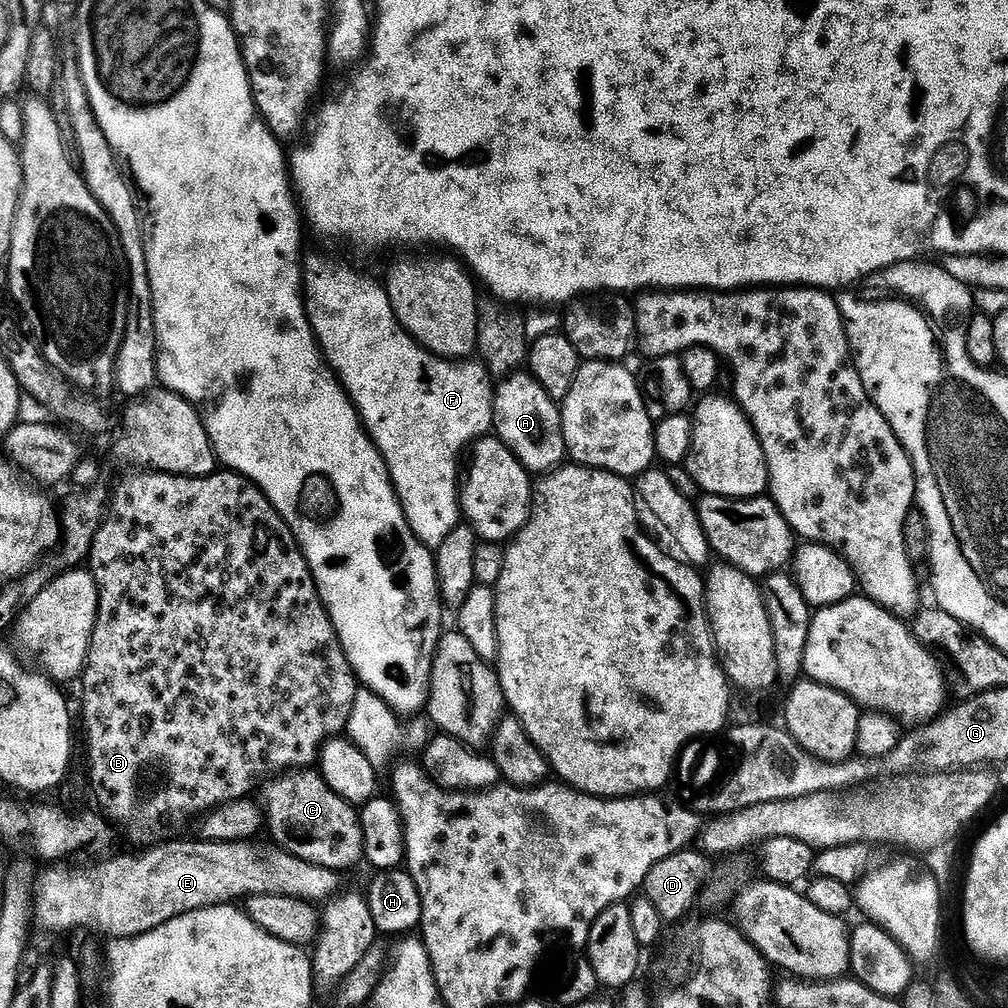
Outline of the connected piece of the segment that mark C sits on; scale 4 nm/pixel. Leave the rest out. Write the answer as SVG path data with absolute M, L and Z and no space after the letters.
M288 770L277 780L272 780L264 788L262 812L266 817L266 832L273 836L275 843L297 859L319 868L327 868L336 874L339 868L352 868L364 860L364 843L359 811L334 792L316 770Z

